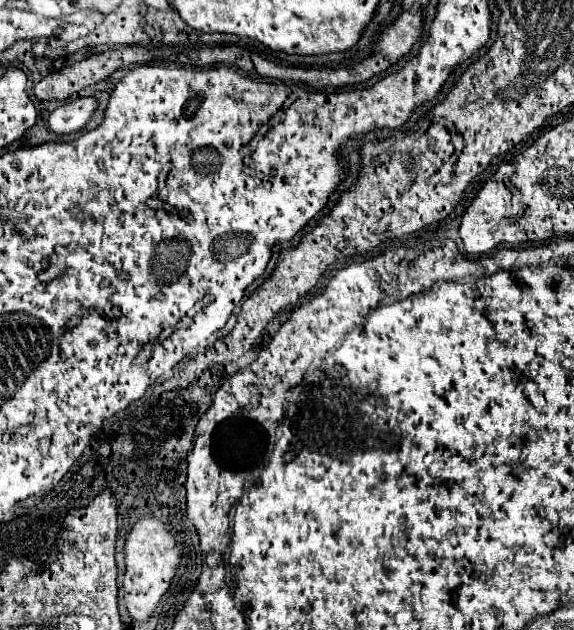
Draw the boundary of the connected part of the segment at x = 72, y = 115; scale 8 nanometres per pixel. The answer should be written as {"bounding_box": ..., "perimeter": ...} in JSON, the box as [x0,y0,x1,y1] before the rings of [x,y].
{"bounding_box":[47,96,99,136],"perimeter":[[[83,96],[59,106],[49,116],[49,122],[47,122],[49,132],[53,132],[55,136],[67,136],[77,130],[83,130],[91,122],[97,104],[99,104],[97,98]]]}

